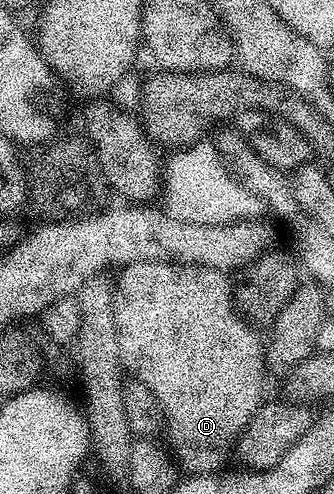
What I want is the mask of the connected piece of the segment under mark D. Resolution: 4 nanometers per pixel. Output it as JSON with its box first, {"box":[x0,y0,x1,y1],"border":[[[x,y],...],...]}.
{"box":[113,262,265,476],"border":[[[138,262],[132,266],[122,267],[118,274],[119,283],[117,281],[114,283],[113,291],[122,365],[135,373],[132,374],[134,381],[145,384],[145,388],[149,388],[153,392],[153,396],[157,396],[157,404],[163,410],[165,435],[167,434],[168,440],[171,441],[170,449],[173,451],[178,465],[195,476],[218,471],[215,469],[226,460],[227,454],[229,458],[235,443],[239,441],[240,432],[247,427],[251,417],[258,412],[261,399],[264,397],[264,395],[262,396],[263,374],[265,375],[264,343],[261,338],[259,342],[258,336],[254,334],[256,331],[241,317],[235,304],[233,282],[227,279],[230,277],[222,270],[214,270],[208,266],[180,266],[174,262]]]}

